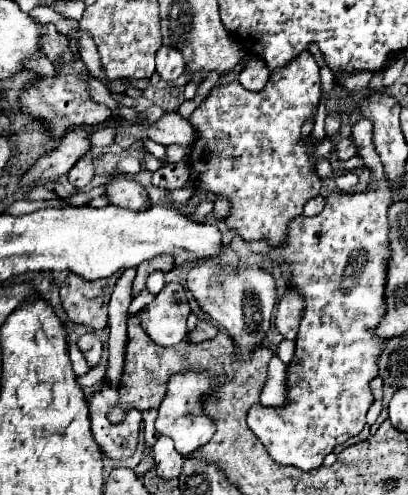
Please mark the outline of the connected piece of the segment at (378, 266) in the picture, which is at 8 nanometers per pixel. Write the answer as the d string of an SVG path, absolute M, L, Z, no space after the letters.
M361 118L351 128L351 138L357 146L359 156L369 162L369 170L373 172L375 184L367 192L345 194L333 192L327 196L327 204L317 216L295 216L287 224L287 236L283 246L269 246L269 242L255 240L247 242L251 252L277 260L279 266L289 266L291 274L287 280L287 290L299 292L305 300L305 308L301 314L299 334L295 340L295 356L287 370L287 386L289 396L283 406L253 406L247 416L249 428L259 436L265 444L271 458L285 466L295 466L301 470L313 470L323 464L323 458L335 450L335 446L345 444L349 438L357 436L365 426L365 414L373 404L373 396L369 390L369 380L377 376L377 356L381 352L381 338L375 336L373 328L385 314L383 290L385 290L385 270L387 270L387 208L391 204L389 182L383 174L383 164L375 152L371 140L371 122Z

